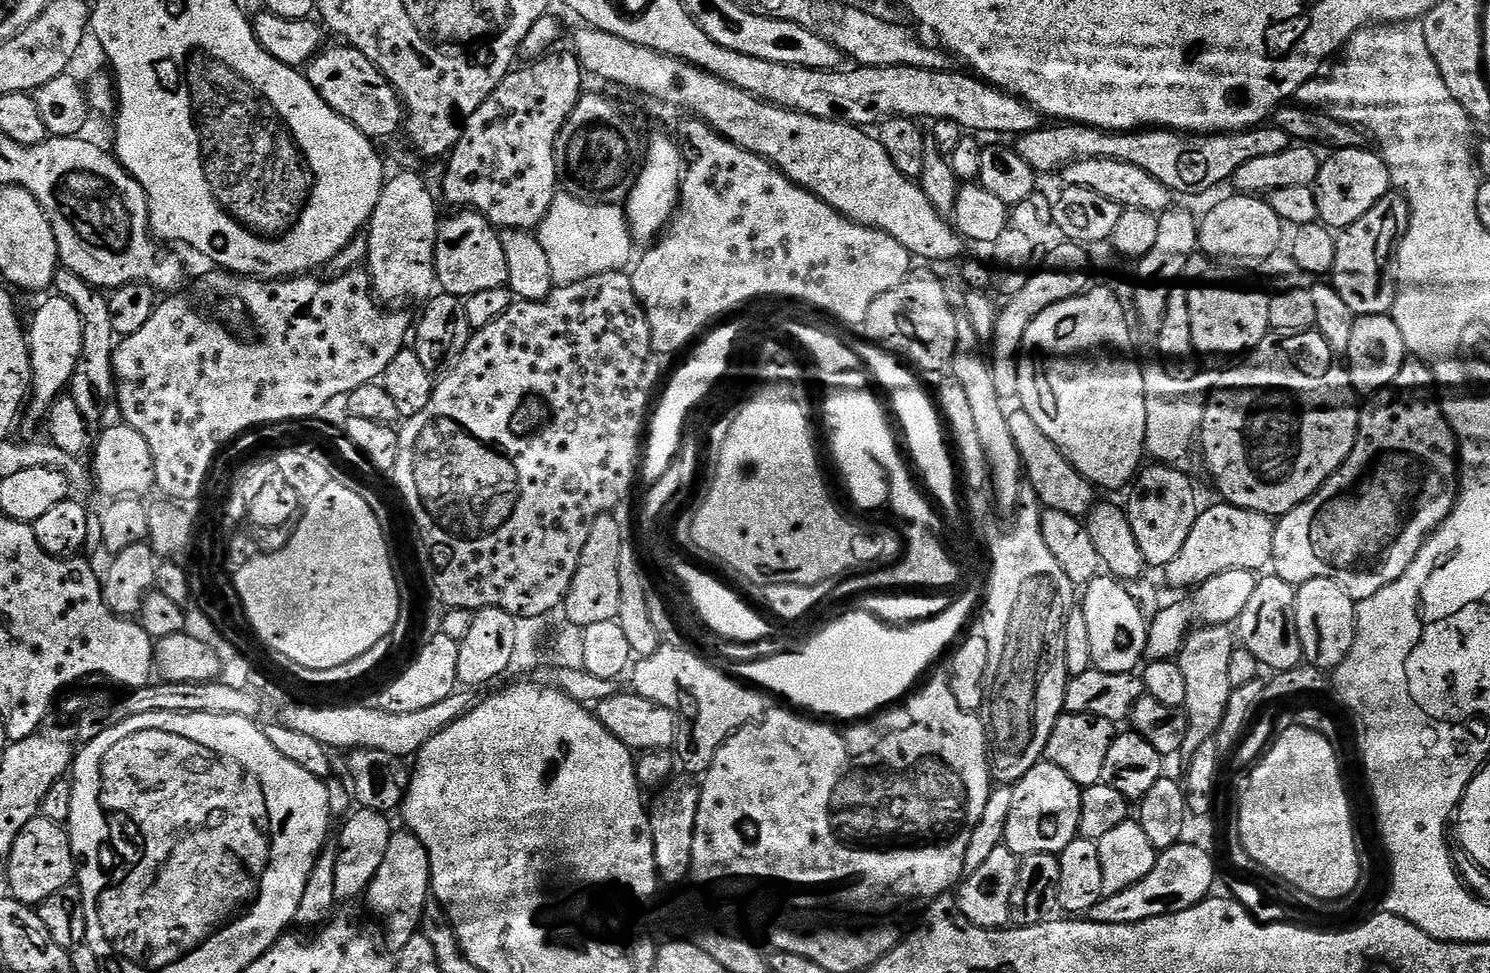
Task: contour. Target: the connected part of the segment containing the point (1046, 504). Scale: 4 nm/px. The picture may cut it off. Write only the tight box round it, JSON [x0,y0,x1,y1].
[1008,410,1097,518]

